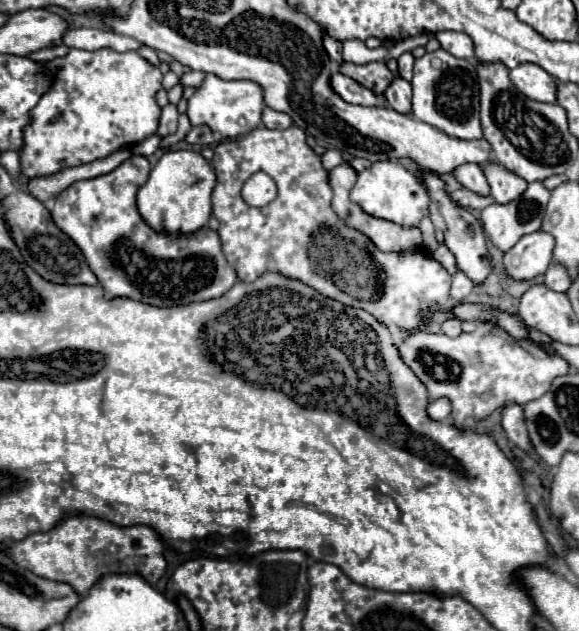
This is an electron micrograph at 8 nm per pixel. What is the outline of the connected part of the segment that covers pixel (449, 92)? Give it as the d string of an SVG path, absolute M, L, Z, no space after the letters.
M437 49L415 59L413 65L413 115L423 123L457 139L483 139L479 123L479 79L471 61Z

